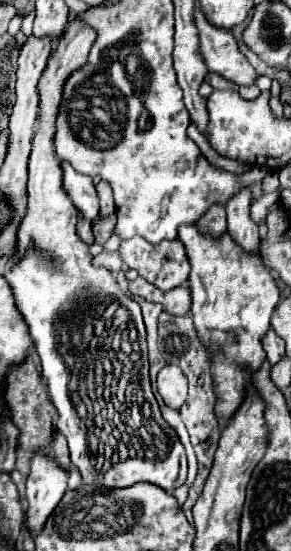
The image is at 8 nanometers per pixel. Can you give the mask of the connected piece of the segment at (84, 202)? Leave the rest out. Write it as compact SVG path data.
M61 162L61 166L63 166L63 188L71 196L73 204L79 208L79 212L85 218L95 220L99 214L99 200L97 200L93 180L85 174L77 174L75 170L71 170L67 162Z

